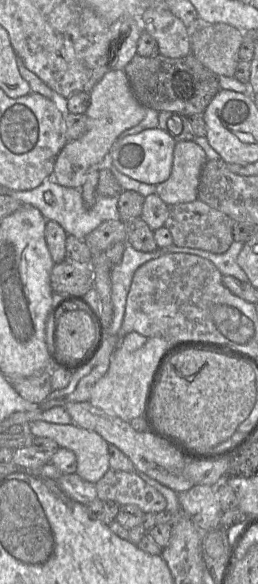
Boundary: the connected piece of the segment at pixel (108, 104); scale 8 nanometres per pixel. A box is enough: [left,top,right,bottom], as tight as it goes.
[53,70,145,189]

